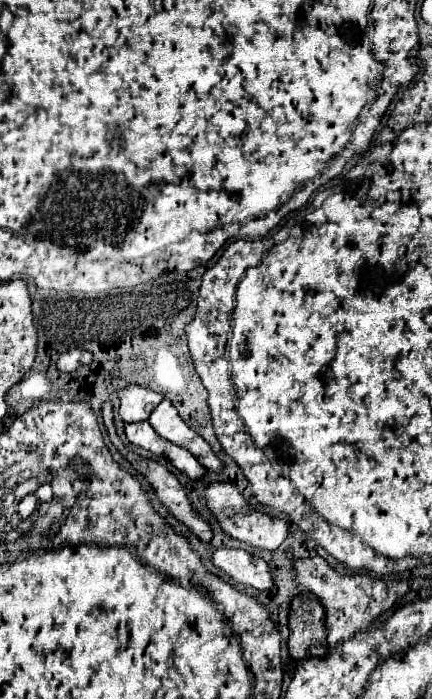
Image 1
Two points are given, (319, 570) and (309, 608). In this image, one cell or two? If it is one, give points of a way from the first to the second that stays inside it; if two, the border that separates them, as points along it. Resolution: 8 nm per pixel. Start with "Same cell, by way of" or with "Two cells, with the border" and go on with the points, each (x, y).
Two cells, with the border (299, 595), (305, 596), (307, 595), (307, 593), (312, 593), (317, 598), (317, 601), (323, 606), (325, 614), (325, 635), (329, 649)

